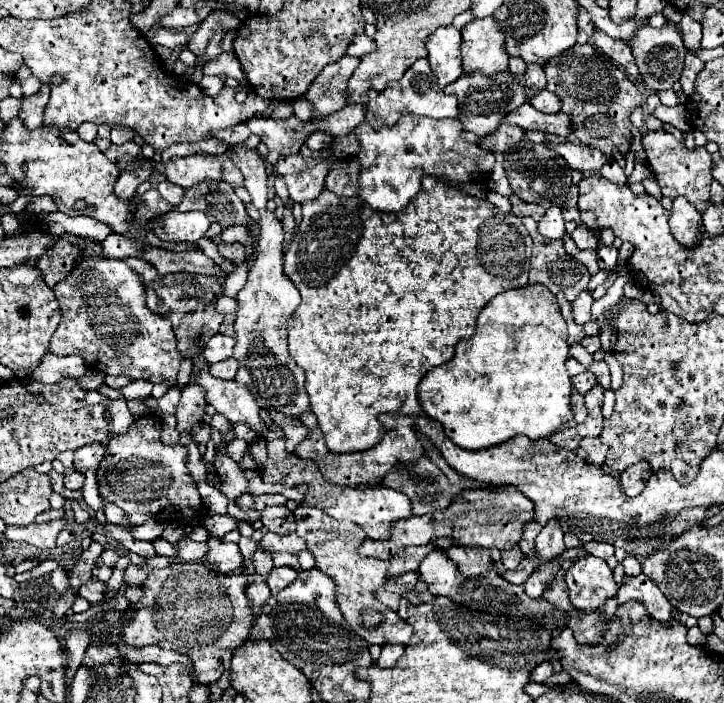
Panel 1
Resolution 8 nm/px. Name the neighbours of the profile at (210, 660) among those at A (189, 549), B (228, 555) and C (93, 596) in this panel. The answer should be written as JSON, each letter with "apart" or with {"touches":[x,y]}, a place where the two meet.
{"A":{"touches":[187,561]},"B":{"touches":[219,571]},"C":"apart"}

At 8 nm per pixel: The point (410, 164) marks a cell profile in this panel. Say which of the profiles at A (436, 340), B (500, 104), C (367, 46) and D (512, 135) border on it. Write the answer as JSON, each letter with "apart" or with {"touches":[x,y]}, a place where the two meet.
{"A":{"touches":[409,200]},"B":{"touches":[461,123]},"C":"apart","D":{"touches":[484,148]}}

